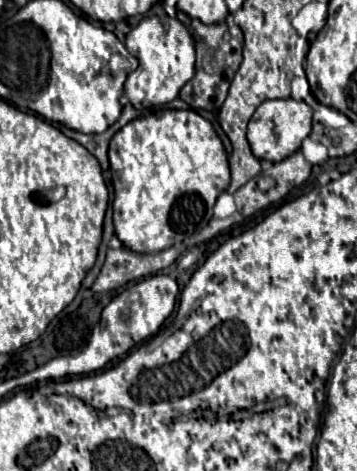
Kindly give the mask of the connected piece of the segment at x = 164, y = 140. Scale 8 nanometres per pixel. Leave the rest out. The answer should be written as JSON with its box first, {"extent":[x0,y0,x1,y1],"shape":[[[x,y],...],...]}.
{"extent":[110,110,230,252],"shape":[[[162,110],[162,112],[154,112],[148,116],[140,116],[132,122],[128,122],[120,132],[116,132],[116,136],[112,136],[110,140],[110,170],[112,170],[112,186],[114,186],[114,228],[116,228],[116,236],[122,240],[122,244],[134,252],[160,252],[164,248],[170,248],[178,242],[182,242],[186,236],[202,230],[204,226],[208,226],[208,222],[212,220],[212,208],[216,198],[220,196],[220,192],[224,192],[230,184],[230,170],[228,170],[228,156],[226,150],[222,146],[222,140],[218,138],[214,126],[204,120],[200,114],[196,114],[194,110]]]}

